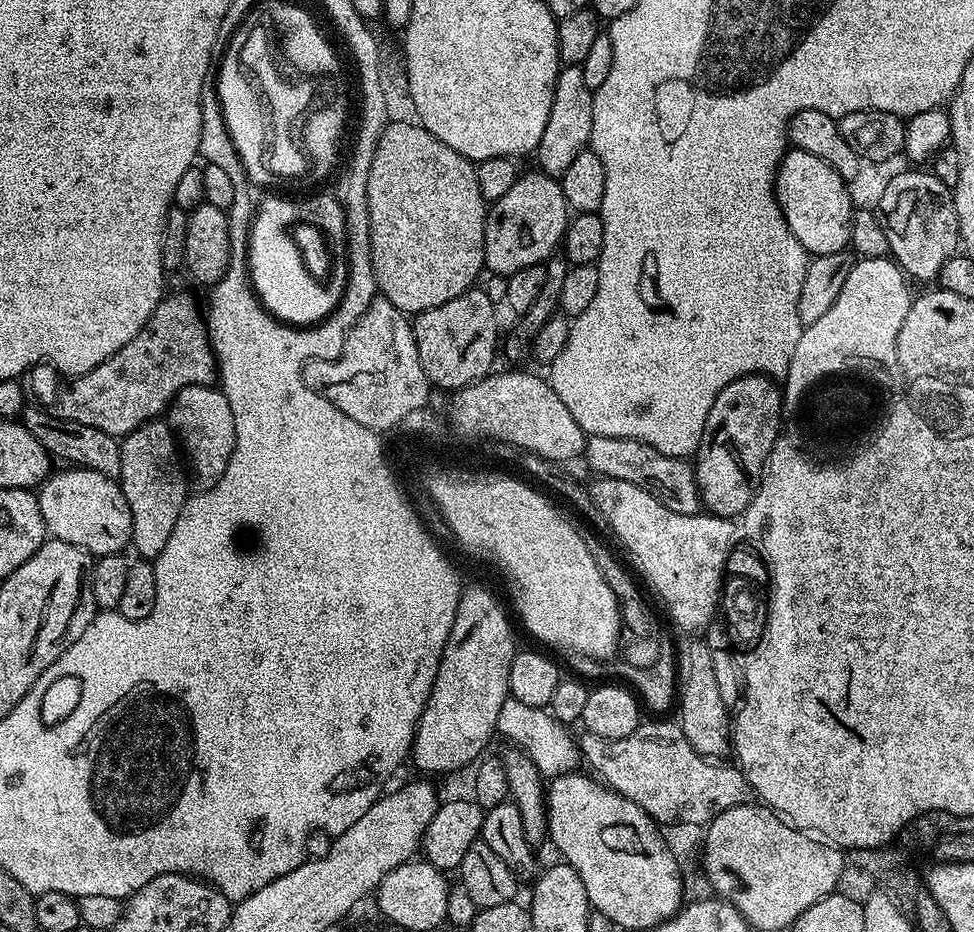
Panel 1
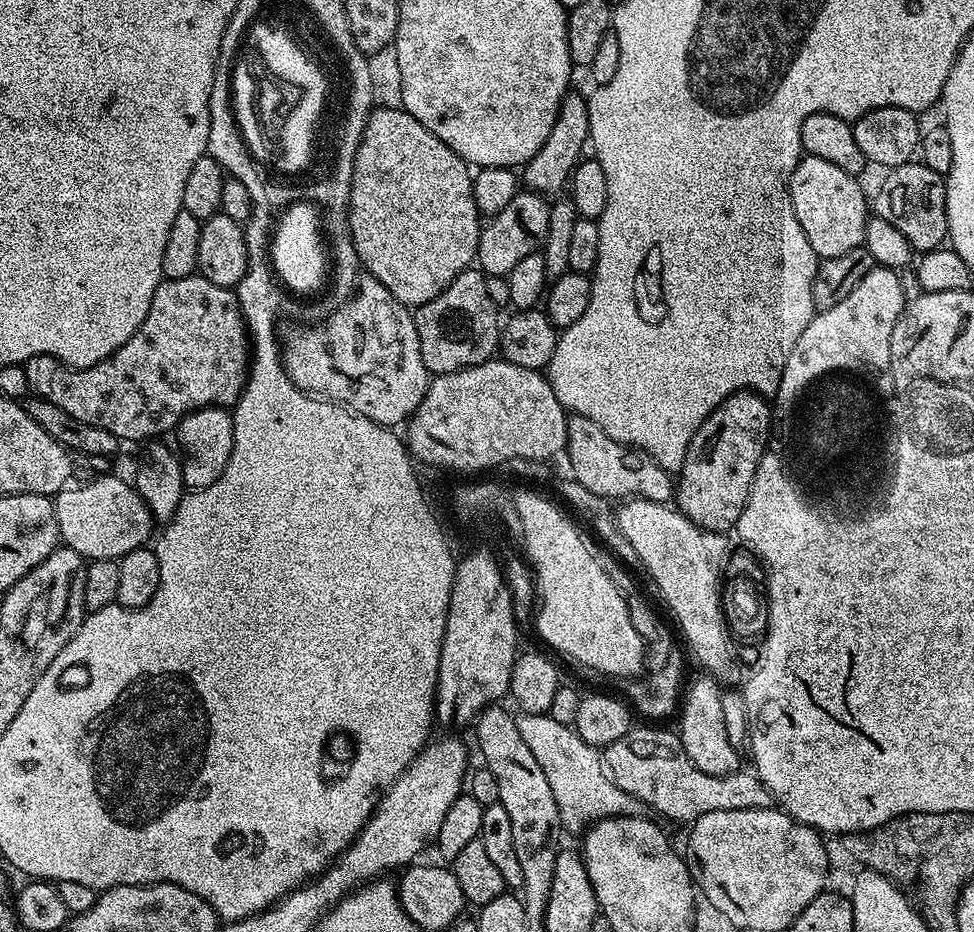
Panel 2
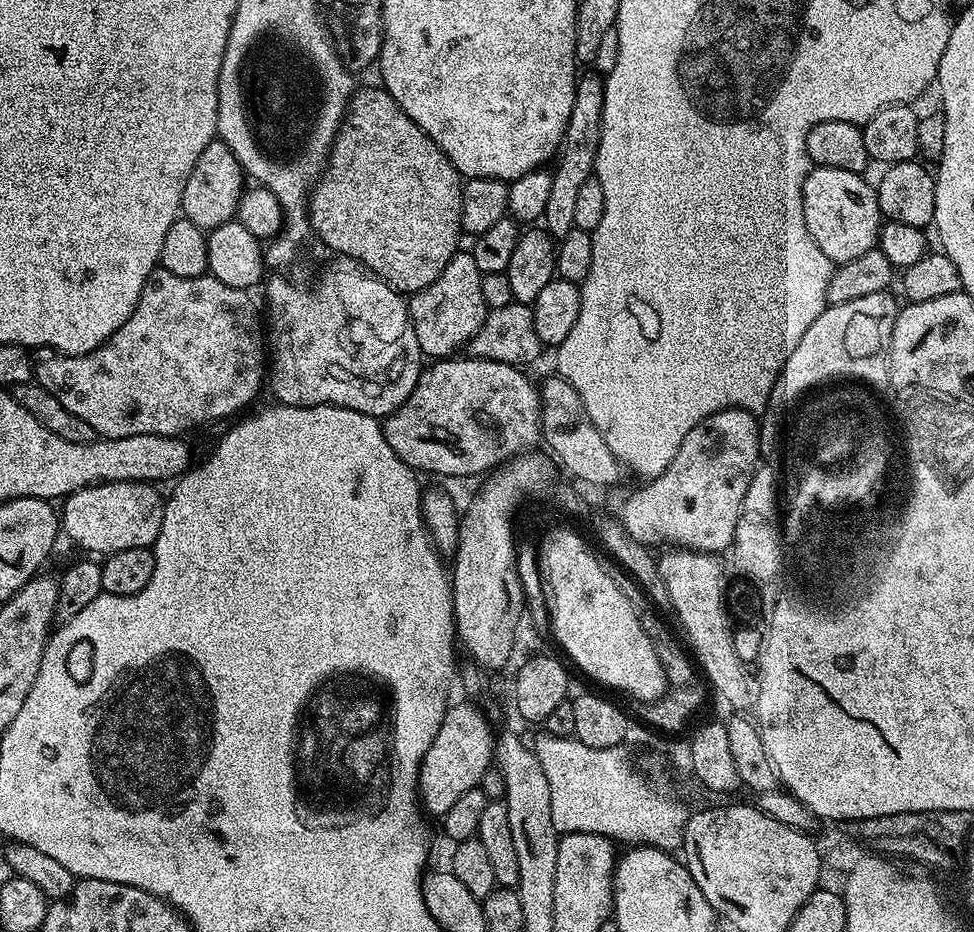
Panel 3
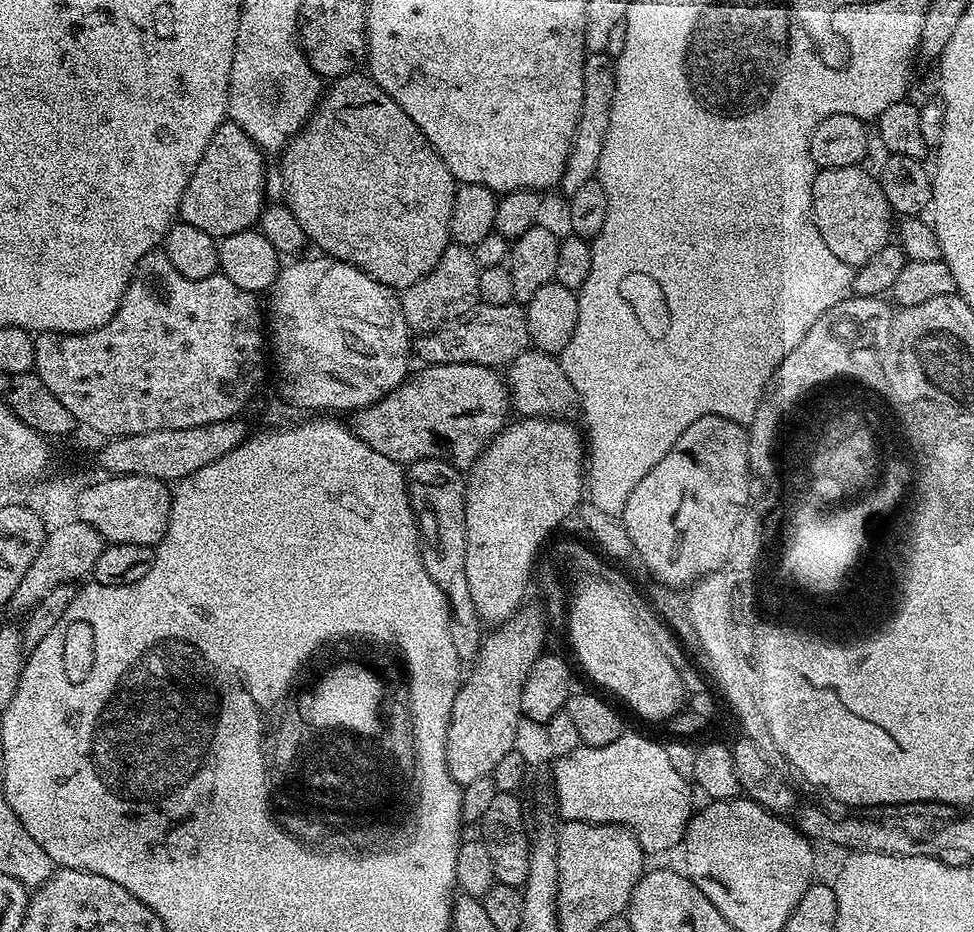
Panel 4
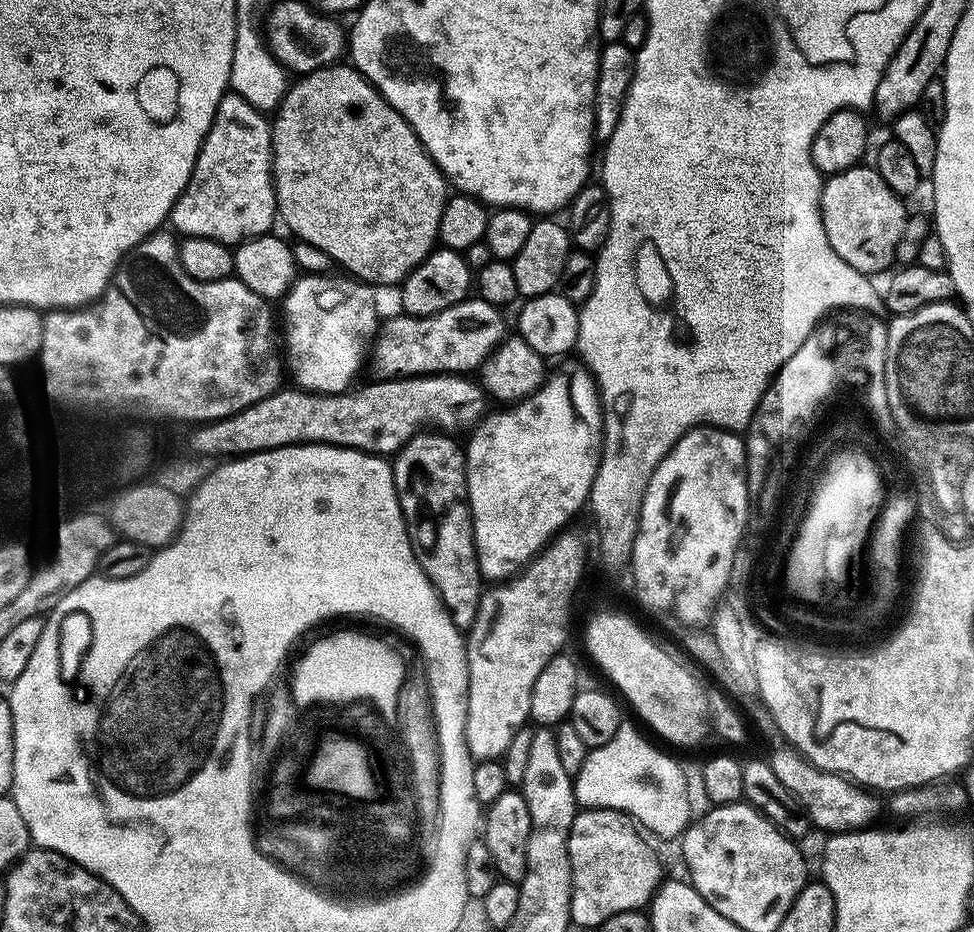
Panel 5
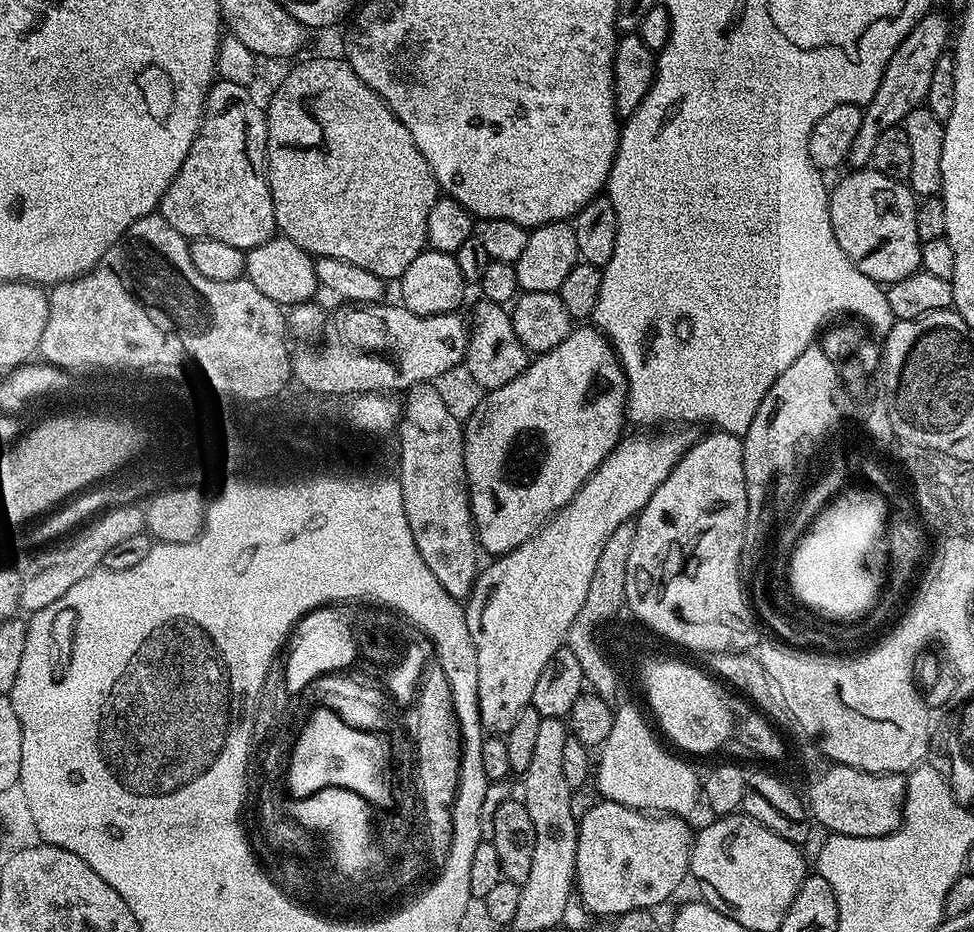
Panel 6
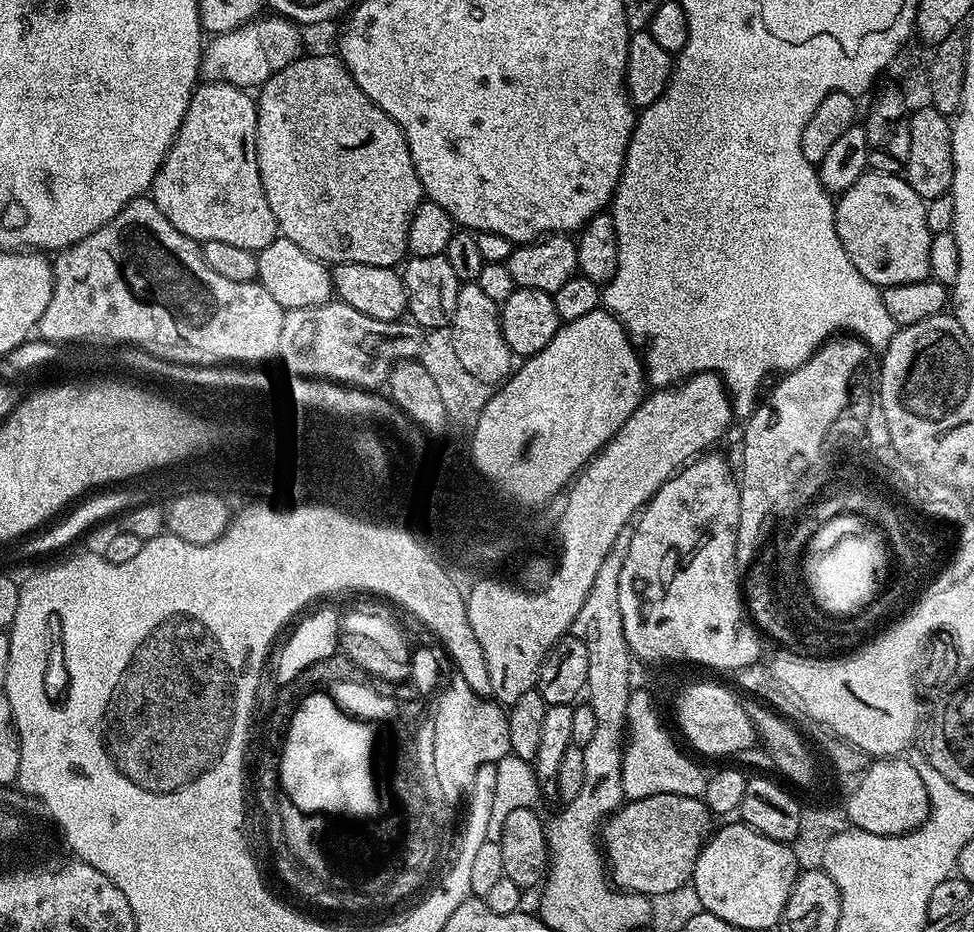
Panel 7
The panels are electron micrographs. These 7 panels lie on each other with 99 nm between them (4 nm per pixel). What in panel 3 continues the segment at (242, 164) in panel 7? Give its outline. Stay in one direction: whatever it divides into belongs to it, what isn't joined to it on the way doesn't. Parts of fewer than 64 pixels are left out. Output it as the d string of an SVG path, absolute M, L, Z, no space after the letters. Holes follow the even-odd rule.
M214 139L206 150L194 162L194 170L190 170L190 178L186 178L186 190L182 190L183 219L194 222L194 226L211 230L228 224L236 215L240 205L240 196L246 187L246 177L242 166L238 166L238 158L230 154L230 146L220 139Z

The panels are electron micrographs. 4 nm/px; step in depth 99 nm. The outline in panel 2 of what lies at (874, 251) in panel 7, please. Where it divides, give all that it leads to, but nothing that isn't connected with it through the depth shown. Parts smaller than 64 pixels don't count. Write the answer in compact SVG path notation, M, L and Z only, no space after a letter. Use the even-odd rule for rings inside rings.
M805 155L798 162L788 180L788 193L798 226L802 226L802 234L806 234L806 242L810 242L817 257L834 258L863 245L870 200L864 197L860 182L846 170L834 166L834 162L826 162L822 158Z

